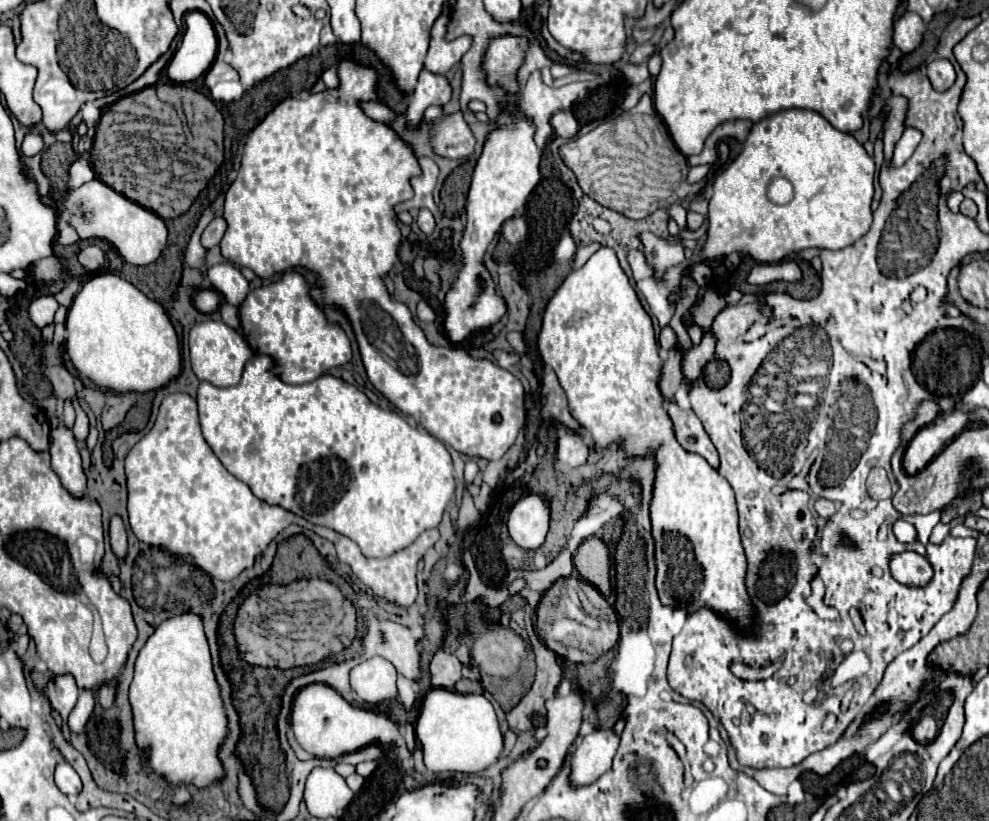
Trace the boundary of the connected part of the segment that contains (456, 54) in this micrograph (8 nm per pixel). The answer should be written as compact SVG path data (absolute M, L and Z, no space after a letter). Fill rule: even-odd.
M445 4L441 16L435 20L431 28L431 40L429 40L429 52L425 58L425 68L433 74L447 74L465 54L465 50L471 44L471 38L457 38L447 40L447 28L451 22L451 6Z

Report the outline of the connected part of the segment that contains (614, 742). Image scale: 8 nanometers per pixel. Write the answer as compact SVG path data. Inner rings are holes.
M593 730L589 736L579 738L569 750L569 784L589 786L611 768L617 752L619 736L611 730Z

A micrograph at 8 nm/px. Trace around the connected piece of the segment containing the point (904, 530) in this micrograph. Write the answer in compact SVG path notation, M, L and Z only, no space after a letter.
M897 520L897 522L893 524L893 532L895 532L895 536L897 536L899 542L911 544L911 542L917 540L917 530L915 530L915 526L909 524L909 522L905 522L905 520Z

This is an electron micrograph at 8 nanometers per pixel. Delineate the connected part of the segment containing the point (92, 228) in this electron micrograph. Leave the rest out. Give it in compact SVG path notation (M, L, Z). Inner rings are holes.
M93 178L91 182L79 186L77 190L67 190L61 194L61 198L55 204L57 212L63 212L65 208L71 214L71 226L79 234L81 240L107 240L125 262L129 264L151 264L159 258L161 250L167 242L167 226L165 222L149 212L147 208L141 208L139 204L133 204L101 180ZM71 196L79 196L79 202L71 200Z

